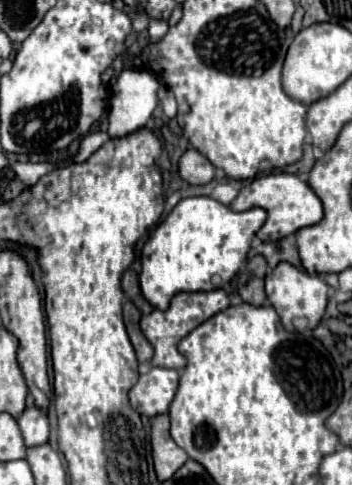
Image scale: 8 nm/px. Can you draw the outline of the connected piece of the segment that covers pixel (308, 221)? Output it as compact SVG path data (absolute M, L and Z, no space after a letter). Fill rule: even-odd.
M269 173L269 175L257 177L249 187L243 187L237 199L231 203L233 211L247 211L253 207L261 207L267 211L267 221L257 233L261 241L285 239L287 235L293 235L295 231L315 225L323 219L321 199L315 195L315 191L305 181L301 181L293 173Z

